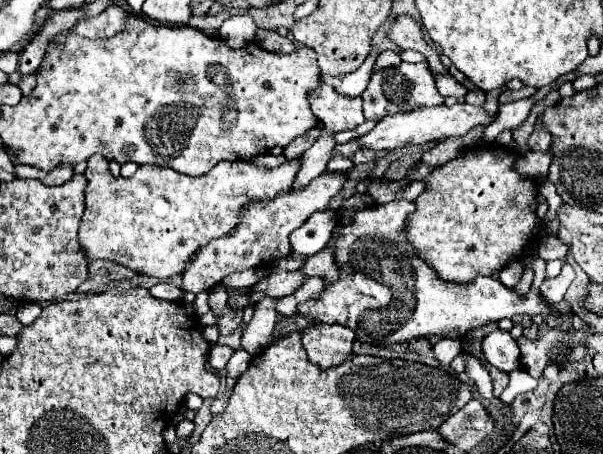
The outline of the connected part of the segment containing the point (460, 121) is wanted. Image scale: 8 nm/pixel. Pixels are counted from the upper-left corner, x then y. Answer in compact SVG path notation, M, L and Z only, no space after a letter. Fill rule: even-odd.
M456 103L452 107L440 105L440 107L422 107L420 109L412 109L412 113L394 113L384 117L370 133L366 133L362 139L358 141L348 141L344 145L336 145L334 153L342 153L344 157L350 157L360 145L362 147L370 147L370 149L396 149L396 147L406 147L406 145L420 145L426 141L434 141L434 139L448 139L448 137L460 137L466 135L472 127L476 125L490 125L496 119L496 113L488 113L484 107L476 107L476 105L468 105L468 103Z

